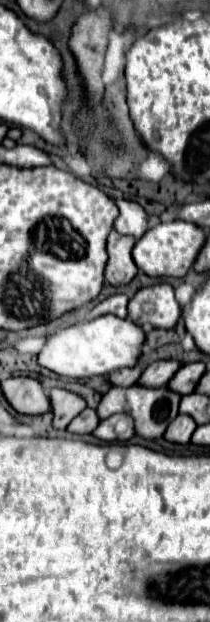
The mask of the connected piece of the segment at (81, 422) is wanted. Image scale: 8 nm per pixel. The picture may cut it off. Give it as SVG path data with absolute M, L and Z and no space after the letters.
M85 408L85 410L67 426L67 432L71 432L71 434L91 434L97 424L99 424L97 412L91 410L91 408Z

